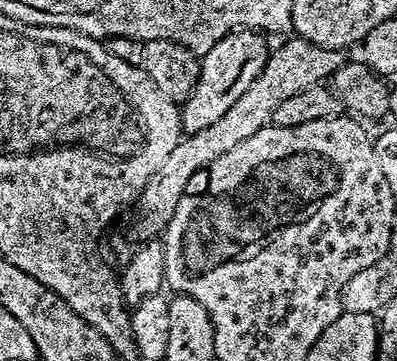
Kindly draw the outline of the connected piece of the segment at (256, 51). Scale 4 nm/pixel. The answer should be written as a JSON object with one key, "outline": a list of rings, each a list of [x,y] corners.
{"outline":[[[237,28],[203,51],[199,59],[200,75],[180,112],[181,127],[188,134],[210,128],[214,120],[226,116],[226,112],[234,108],[234,103],[240,99],[242,92],[246,92],[246,88],[250,88],[250,84],[258,80],[258,72],[262,72],[270,53],[270,46],[264,43],[264,38],[265,35],[255,29]]]}

